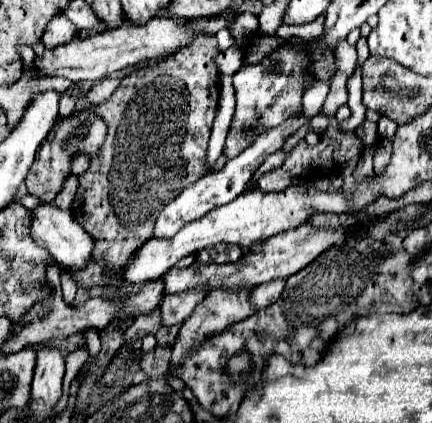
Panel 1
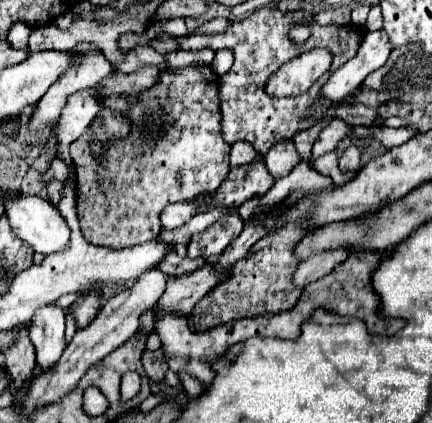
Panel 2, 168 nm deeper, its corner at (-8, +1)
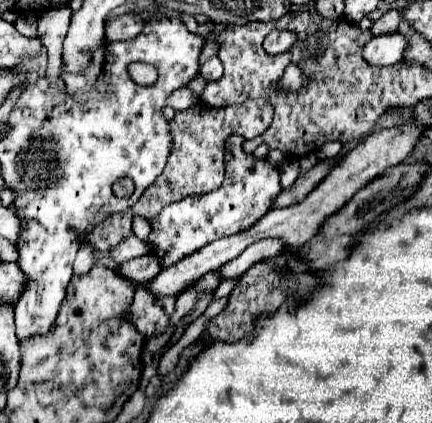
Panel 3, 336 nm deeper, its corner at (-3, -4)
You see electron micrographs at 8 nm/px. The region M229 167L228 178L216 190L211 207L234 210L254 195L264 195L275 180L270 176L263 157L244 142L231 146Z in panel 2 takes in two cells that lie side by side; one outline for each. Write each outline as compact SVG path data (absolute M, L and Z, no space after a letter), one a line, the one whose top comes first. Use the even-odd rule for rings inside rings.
M244 142L233 143L229 154L229 167L234 169L248 166L250 162L255 162L258 157L260 157L259 153L250 144Z
M258 157L248 166L231 169L228 178L215 192L211 207L234 210L236 206L252 198L264 195L273 185L274 180L266 168L263 157Z

